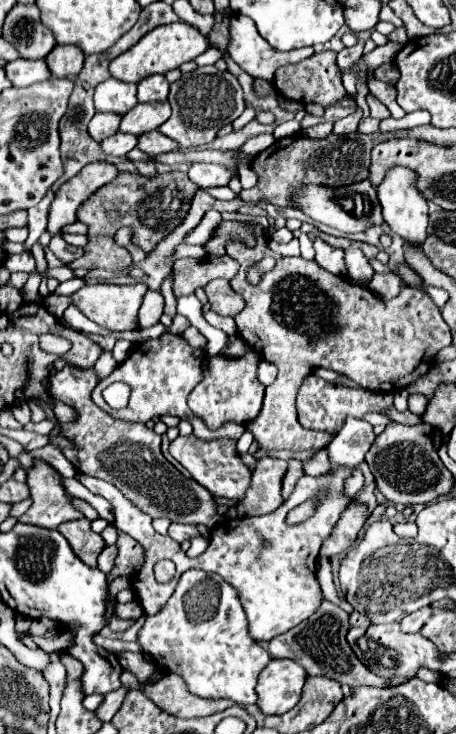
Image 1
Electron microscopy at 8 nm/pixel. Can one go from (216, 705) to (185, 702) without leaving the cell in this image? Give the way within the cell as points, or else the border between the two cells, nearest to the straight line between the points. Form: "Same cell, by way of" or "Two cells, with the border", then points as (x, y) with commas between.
Same cell, by way of (201, 707)

